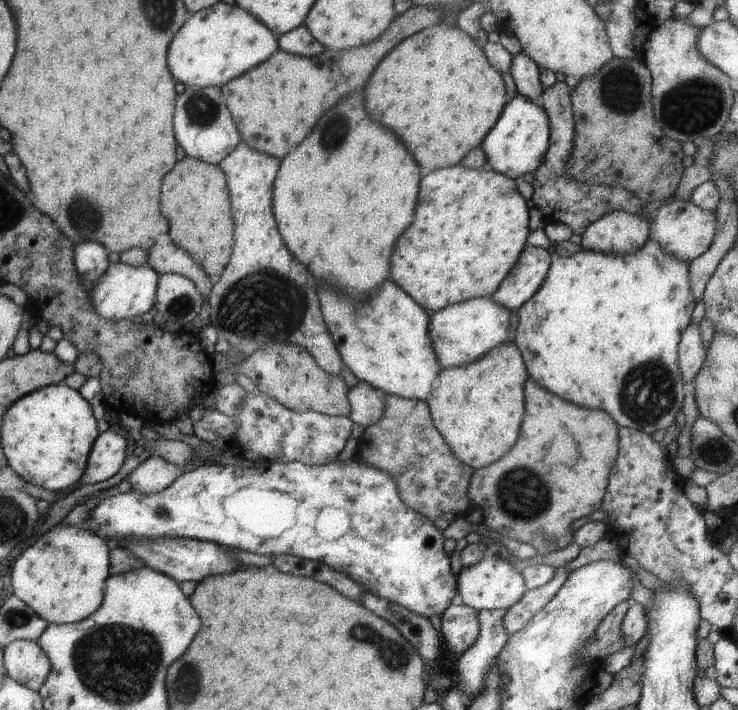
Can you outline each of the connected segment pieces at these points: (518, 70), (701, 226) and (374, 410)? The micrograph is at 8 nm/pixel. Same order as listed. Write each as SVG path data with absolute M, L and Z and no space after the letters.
M523 51L512 56L508 72L516 85L517 94L529 100L540 102L543 88L538 79L539 68Z
M677 199L660 206L649 217L649 226L649 237L653 237L668 255L676 256L679 260L692 261L703 254L712 243L716 214L714 210L700 209L690 199Z
M357 381L357 384L348 387L347 398L350 404L348 417L355 424L365 427L381 418L384 408L383 394L365 381Z

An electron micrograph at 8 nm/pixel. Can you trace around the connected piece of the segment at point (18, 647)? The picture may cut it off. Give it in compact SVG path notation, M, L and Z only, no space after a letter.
M12 640L2 648L2 661L9 678L36 691L50 669L50 660L36 641Z

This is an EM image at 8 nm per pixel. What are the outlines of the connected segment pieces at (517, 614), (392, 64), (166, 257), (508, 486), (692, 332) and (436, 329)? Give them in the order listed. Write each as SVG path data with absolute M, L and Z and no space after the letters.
M564 565L555 570L555 574L549 582L540 587L526 590L523 596L506 610L502 623L508 635L523 628L523 625L555 596L559 587L565 582L565 575L568 575L565 573Z
M435 23L418 30L415 34L405 37L401 42L398 42L397 46L395 46L391 52L387 52L387 54L381 58L381 62L375 66L371 78L367 80L367 86L365 86L365 108L367 108L367 114L369 114L373 120L379 120L379 124L391 128L391 130L395 132L395 136L399 136L399 140L403 140L403 144L407 144L407 150L411 152L411 156L415 158L415 162L417 162L419 168L421 168L421 176L427 174L427 172L431 172L431 170L435 170L435 168L457 164L457 162L463 158L465 152L469 152L471 148L475 148L475 146L483 140L483 137L499 118L502 108L506 103L505 87L503 87L501 74L489 63L485 66L485 62L486 58L482 48L479 48L465 31L462 31L456 24L446 25L445 23Z
M172 242L165 245L151 245L148 248L147 262L156 273L177 273L190 278L202 299L210 293L213 280L201 270L194 260Z
M527 378L525 412L519 428L519 438L507 454L472 472L466 490L467 498L472 506L480 508L481 524L500 536L530 544L539 555L548 559L552 553L569 544L567 536L574 520L600 508L608 474L618 451L617 436L617 426L605 412L565 402Z
M689 323L681 333L677 356L678 369L682 379L684 382L691 381L706 357L706 348L701 343L698 324Z
M489 297L473 298L461 304L445 306L436 310L428 318L428 338L432 340L434 352L439 366L463 366L477 360L496 344L505 342L513 343L513 335L508 335L509 311L493 302Z

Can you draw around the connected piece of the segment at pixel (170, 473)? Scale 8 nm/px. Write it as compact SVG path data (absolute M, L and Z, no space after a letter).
M151 455L140 462L125 478L131 490L142 495L150 495L169 486L180 474L181 471L173 463Z

